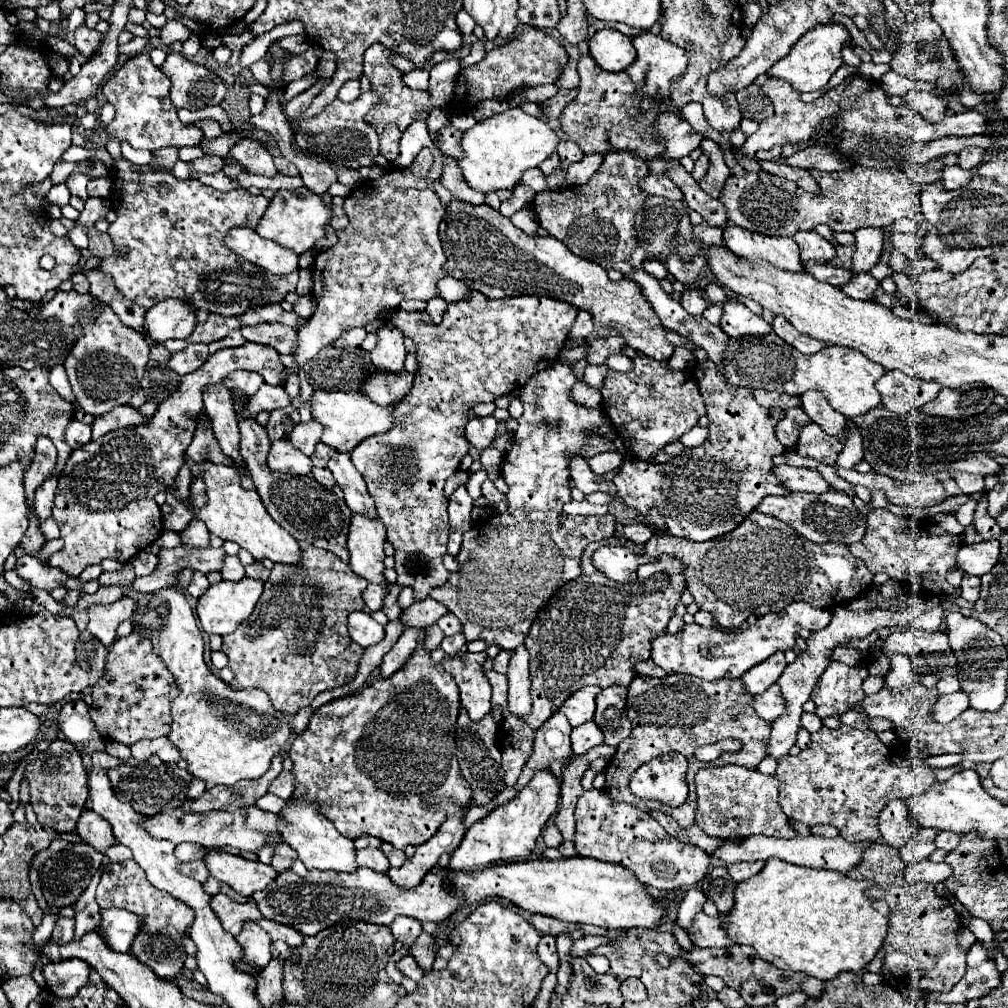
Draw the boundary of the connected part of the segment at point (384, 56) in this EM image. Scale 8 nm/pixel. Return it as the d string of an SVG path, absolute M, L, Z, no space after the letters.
M373 44L365 52L365 64L363 64L365 76L371 80L371 90L379 96L379 106L369 110L369 114L365 116L365 122L371 124L375 128L375 132L379 134L379 152L381 152L381 156L385 156L389 162L393 162L399 156L399 138L401 138L401 134L407 130L409 124L415 122L415 118L421 118L423 114L431 112L433 104L429 102L429 92L411 90L411 88L407 88L403 84L401 72L391 66L389 56L391 56L391 52L387 48L381 48L381 44Z

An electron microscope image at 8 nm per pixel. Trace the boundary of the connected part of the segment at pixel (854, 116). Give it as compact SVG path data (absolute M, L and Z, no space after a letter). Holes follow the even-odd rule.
M859 74L847 76L839 86L827 90L821 98L817 98L811 104L805 104L799 92L779 78L767 78L761 90L771 98L775 114L761 122L757 132L747 138L741 150L735 150L735 154L741 154L745 158L753 158L757 150L771 150L775 144L811 142L815 146L827 146L837 154L843 154L853 166L873 170L907 170L911 166L911 160L905 158L905 154L911 148L911 144L929 144L945 136L975 136L989 132L989 118L977 110L965 110L957 116L945 116L941 122L931 124L905 106L893 108L879 82L861 78ZM831 116L835 118L835 126L843 128L841 134L833 134L831 130L819 130L823 120Z

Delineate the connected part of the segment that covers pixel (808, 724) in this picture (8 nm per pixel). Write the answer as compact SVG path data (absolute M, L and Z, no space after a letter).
M805 712L805 714L801 716L801 726L803 726L807 732L813 734L813 732L817 732L823 724L821 724L821 718L819 718L817 714L807 714L807 712Z

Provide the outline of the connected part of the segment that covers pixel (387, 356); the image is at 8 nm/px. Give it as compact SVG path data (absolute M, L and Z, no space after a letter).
M383 324L377 328L377 344L371 350L371 360L379 370L387 372L401 372L403 360L405 360L405 348L403 348L403 334L393 324Z

